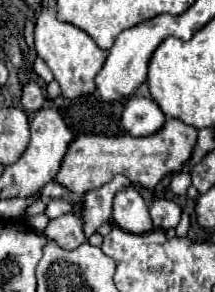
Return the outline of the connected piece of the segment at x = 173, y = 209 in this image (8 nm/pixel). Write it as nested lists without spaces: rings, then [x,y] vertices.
[[[153,200],[149,204],[149,212],[153,218],[155,228],[159,230],[169,230],[175,228],[181,220],[181,208],[173,200]]]

